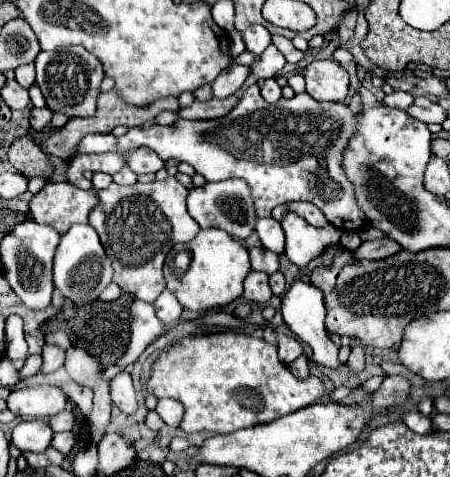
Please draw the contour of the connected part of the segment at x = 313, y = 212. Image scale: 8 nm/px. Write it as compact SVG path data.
M290 202L286 206L288 206L288 210L296 212L300 218L304 218L312 226L326 226L328 224L326 216L314 204L310 204L310 202Z

